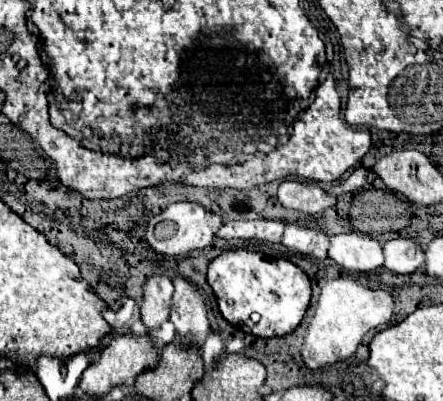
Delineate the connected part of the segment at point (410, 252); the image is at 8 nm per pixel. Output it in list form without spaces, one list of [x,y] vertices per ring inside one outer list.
[[[410,238],[388,240],[382,244],[384,268],[394,274],[412,274],[422,266],[422,248]]]

